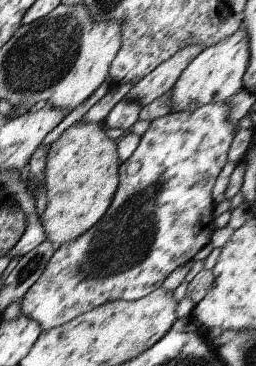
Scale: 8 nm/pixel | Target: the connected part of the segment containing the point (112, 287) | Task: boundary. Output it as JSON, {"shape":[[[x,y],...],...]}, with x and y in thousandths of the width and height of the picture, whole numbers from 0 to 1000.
{"shape":[[[875,273],[871,279],[820,279],[820,284],[781,290],[781,295],[758,303],[668,303],[648,314],[594,328],[578,355],[551,372],[547,391],[531,410],[523,410],[523,421],[469,451],[469,497],[438,557],[430,557],[430,568],[422,568],[422,579],[391,596],[391,607],[375,607],[375,612],[367,612],[336,639],[313,645],[305,656],[281,656],[281,661],[266,661],[266,667],[230,672],[219,691],[180,721],[180,732],[172,732],[152,768],[94,803],[82,820],[86,858],[109,863],[117,874],[148,880],[164,902],[195,902],[242,891],[242,885],[258,885],[289,874],[289,869],[336,858],[336,852],[383,836],[398,836],[410,828],[469,817],[484,822],[531,822],[570,811],[578,803],[602,798],[602,792],[637,784],[641,765],[648,765],[688,732],[754,710],[758,699],[824,661],[824,645],[840,631],[836,574],[844,557],[836,546],[828,546],[828,519],[852,478],[867,470],[887,445],[898,399],[914,383],[914,372],[922,372],[922,350],[930,350],[930,333],[914,339],[898,322],[906,322],[906,317],[898,317],[898,284]]]}

